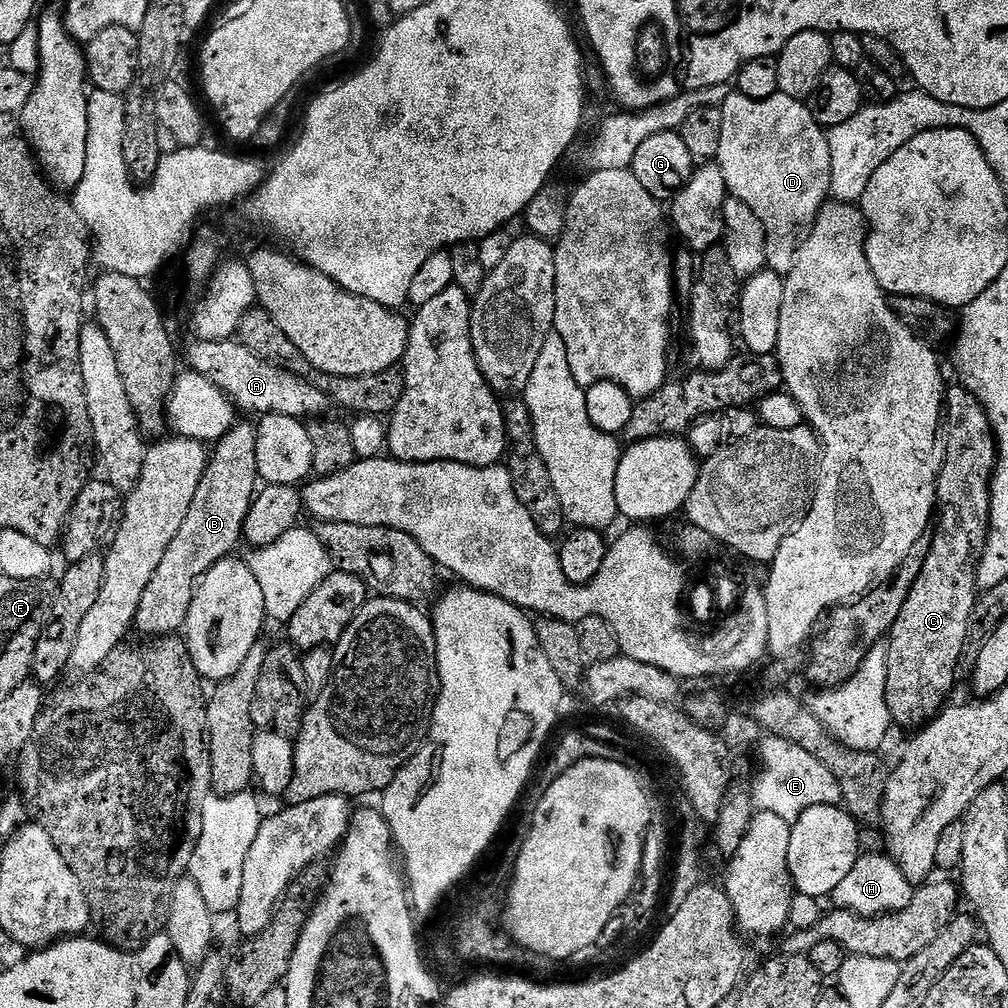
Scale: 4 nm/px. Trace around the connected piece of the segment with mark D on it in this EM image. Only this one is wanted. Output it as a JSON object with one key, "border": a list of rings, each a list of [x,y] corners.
{"border":[[[733,91],[726,98],[726,102],[720,105],[719,109],[722,114],[722,146],[718,146],[715,163],[719,164],[722,170],[722,178],[726,178],[729,197],[746,202],[746,206],[750,206],[750,210],[754,210],[754,214],[758,214],[758,222],[762,222],[764,233],[768,239],[768,268],[779,276],[785,277],[790,270],[794,270],[796,255],[803,248],[808,235],[812,233],[812,224],[816,221],[817,214],[824,207],[832,191],[830,186],[830,142],[828,141],[828,133],[814,118],[814,114],[808,109],[805,101],[796,100],[792,96],[783,94],[755,100],[754,98],[746,98],[738,91]]]}

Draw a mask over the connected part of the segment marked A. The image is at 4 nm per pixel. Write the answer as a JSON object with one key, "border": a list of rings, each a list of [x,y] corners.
{"border":[[[235,339],[192,342],[188,348],[187,367],[210,378],[210,382],[223,390],[241,413],[260,412],[261,417],[289,416],[300,420],[323,417],[327,413],[324,411],[330,408],[327,394],[318,390],[311,379],[290,374],[290,370],[258,358],[258,354],[246,350],[246,346]]]}

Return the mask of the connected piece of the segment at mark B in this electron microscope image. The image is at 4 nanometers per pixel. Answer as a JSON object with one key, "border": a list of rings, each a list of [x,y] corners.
{"border":[[[237,422],[222,439],[215,441],[202,482],[198,482],[198,491],[194,493],[194,502],[190,502],[190,511],[174,542],[166,549],[158,570],[154,570],[154,578],[150,578],[146,594],[142,594],[142,602],[138,602],[134,628],[144,635],[141,637],[171,636],[187,625],[197,584],[218,561],[229,559],[235,553],[232,551],[236,543],[241,543],[246,514],[258,491],[259,480],[256,424]]]}

